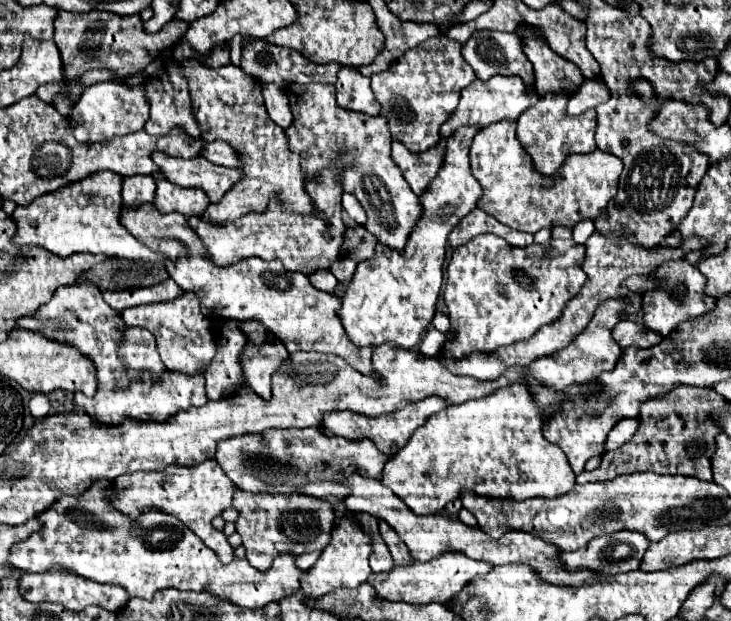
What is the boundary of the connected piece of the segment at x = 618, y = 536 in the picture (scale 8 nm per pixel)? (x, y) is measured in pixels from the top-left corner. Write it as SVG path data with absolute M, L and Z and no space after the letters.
M618 531L614 535L600 535L598 539L592 539L586 547L582 547L578 551L570 551L570 553L562 551L558 557L566 565L566 571L590 569L596 573L616 575L616 573L628 573L628 571L638 569L638 563L642 561L642 555L648 545L650 545L650 541L644 535L638 535L634 531Z

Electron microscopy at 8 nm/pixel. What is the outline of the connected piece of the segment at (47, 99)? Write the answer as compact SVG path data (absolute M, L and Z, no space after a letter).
M90 11L86 15L74 15L74 13L58 13L54 19L54 41L58 45L62 65L64 65L64 81L58 83L46 83L38 87L36 95L44 103L52 103L56 95L66 95L72 103L78 103L82 95L82 81L80 77L86 73L86 69L108 69L116 79L124 79L126 75L134 75L146 69L150 61L154 61L160 55L162 47L172 47L182 39L182 35L188 31L188 27L182 27L182 23L174 23L174 19L158 33L150 35L142 29L142 21L138 15L122 17L122 15L110 15L108 11Z

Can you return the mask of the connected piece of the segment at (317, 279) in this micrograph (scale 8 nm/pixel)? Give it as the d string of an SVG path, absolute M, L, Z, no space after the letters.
M330 270L318 271L318 273L312 273L309 276L310 283L316 287L316 289L322 289L326 293L332 293L338 285L338 279L330 273Z

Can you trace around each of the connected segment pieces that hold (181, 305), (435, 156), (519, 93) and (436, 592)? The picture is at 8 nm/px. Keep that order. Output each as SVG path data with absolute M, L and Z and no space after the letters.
M184 293L174 301L166 303L150 303L150 305L138 305L122 311L124 323L128 327L144 327L156 337L158 353L168 371L174 373L186 373L186 375L200 375L208 369L212 357L216 355L216 345L212 341L210 333L210 321L202 315L198 307L198 299L194 295Z
M392 143L392 157L396 159L398 167L402 169L402 177L408 181L410 189L416 195L422 195L428 191L428 185L436 177L438 169L444 163L446 147L438 143L436 147L430 147L430 151L424 151L422 155L414 155L402 147L402 143Z
M494 75L488 81L480 81L476 79L474 83L470 83L470 87L462 89L462 97L460 103L456 107L456 111L450 115L450 119L440 127L440 139L448 139L454 133L454 127L462 127L462 125L474 125L474 127L486 127L490 123L502 121L502 119L518 119L526 109L530 109L534 103L538 101L538 97L534 95L534 91L530 91L530 87L526 87L522 83L522 79L516 77L502 77L502 75Z
M446 553L446 555L440 555L438 559L426 561L426 563L414 561L410 567L394 567L394 571L390 571L390 573L380 573L380 575L372 573L368 577L368 583L376 589L378 597L386 599L386 601L404 601L404 603L412 603L412 605L448 603L472 577L486 575L486 571L490 571L490 569L492 569L490 563L468 559L462 553Z

